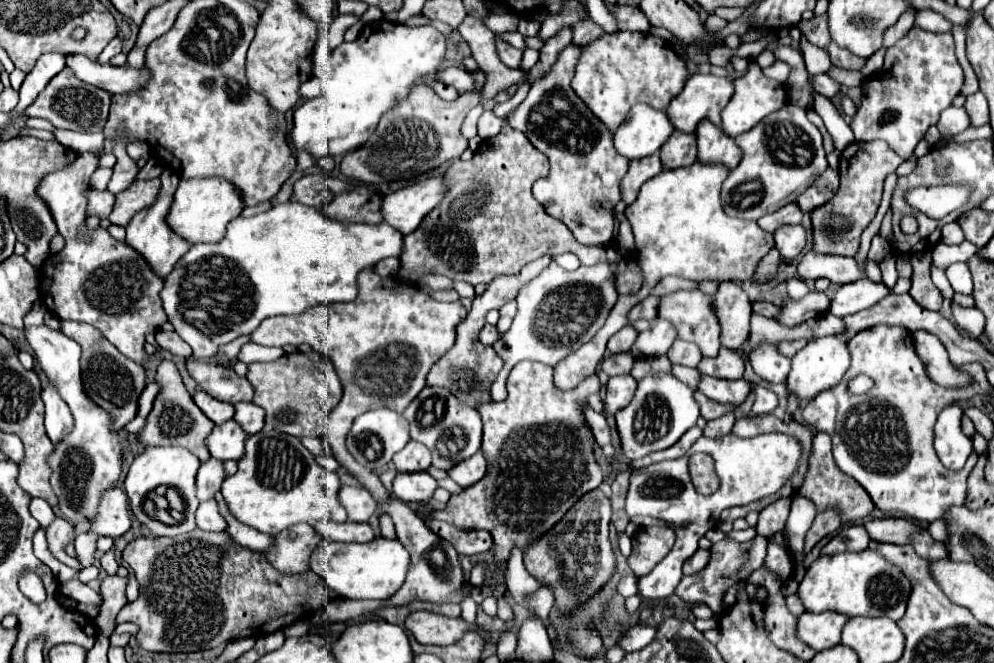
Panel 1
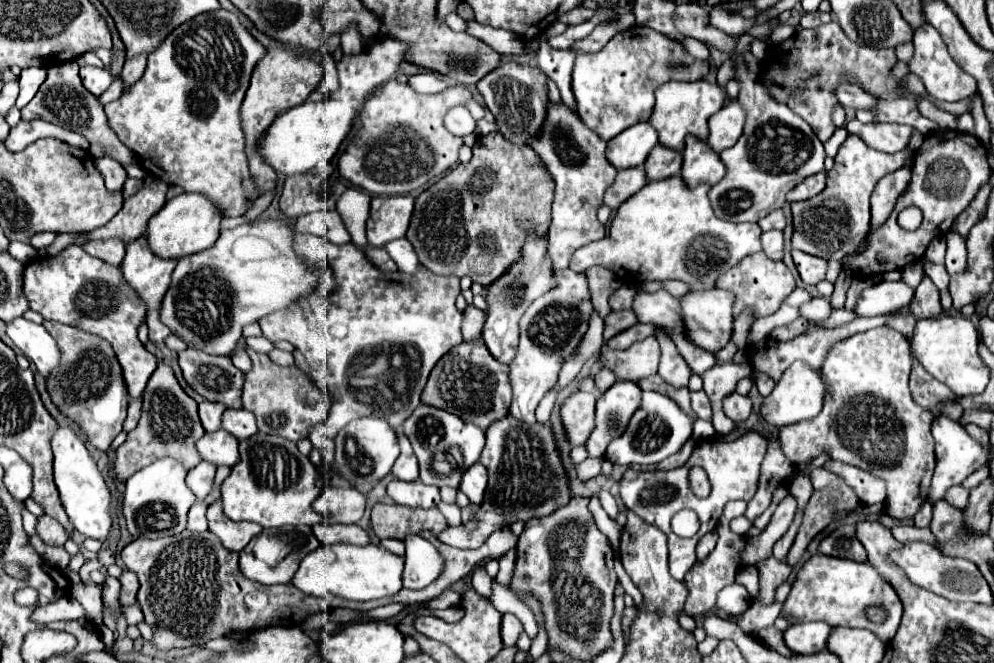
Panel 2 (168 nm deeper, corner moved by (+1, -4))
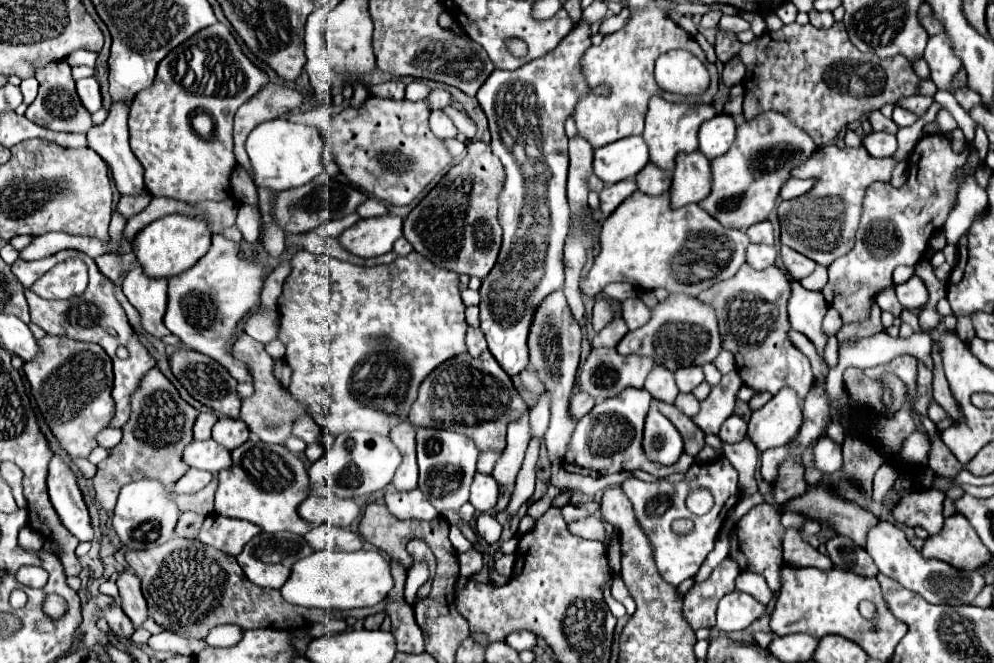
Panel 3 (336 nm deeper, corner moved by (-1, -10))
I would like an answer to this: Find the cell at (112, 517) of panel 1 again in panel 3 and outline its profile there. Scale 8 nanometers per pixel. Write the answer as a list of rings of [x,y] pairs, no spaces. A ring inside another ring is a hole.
[[[55,455],[49,463],[49,477],[47,477],[49,499],[61,517],[63,525],[79,539],[79,541],[93,541],[95,531],[91,525],[91,515],[85,505],[83,493],[77,483],[77,475],[73,473],[71,465],[63,461],[61,455]]]

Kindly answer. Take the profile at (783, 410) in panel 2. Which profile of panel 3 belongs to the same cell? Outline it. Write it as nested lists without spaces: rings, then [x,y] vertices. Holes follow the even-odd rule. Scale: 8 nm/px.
[[[783,387],[769,403],[753,411],[747,435],[755,447],[765,451],[771,447],[787,445],[803,425],[803,407],[791,387]]]

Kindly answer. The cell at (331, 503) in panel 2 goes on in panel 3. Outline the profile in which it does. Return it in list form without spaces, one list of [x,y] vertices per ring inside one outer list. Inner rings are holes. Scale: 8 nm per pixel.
[[[311,493],[299,507],[299,515],[313,525],[327,523],[335,527],[349,527],[359,517],[359,513],[361,507],[355,499],[343,499],[337,495],[321,497],[317,493]]]

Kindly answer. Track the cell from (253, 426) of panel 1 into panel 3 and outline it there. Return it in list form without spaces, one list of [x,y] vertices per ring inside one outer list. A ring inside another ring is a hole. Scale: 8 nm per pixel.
[[[221,417],[213,427],[213,439],[229,451],[241,447],[249,439],[249,427],[241,419]]]

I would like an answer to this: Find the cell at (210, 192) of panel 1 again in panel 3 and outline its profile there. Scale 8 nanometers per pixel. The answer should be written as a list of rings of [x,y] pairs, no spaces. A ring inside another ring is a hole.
[[[167,215],[163,219],[153,221],[145,229],[139,231],[135,237],[135,255],[141,263],[143,271],[149,277],[173,277],[179,271],[185,271],[187,267],[193,267],[211,247],[211,231],[205,221],[199,217],[189,215]]]

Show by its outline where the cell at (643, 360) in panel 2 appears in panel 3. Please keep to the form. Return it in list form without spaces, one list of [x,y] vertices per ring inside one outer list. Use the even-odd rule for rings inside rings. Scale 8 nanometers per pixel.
[[[599,347],[593,349],[589,359],[585,361],[579,379],[581,379],[581,391],[591,393],[597,399],[607,399],[607,397],[615,397],[619,395],[623,389],[627,387],[643,387],[647,375],[651,373],[651,369],[655,367],[655,361],[651,357],[643,357],[643,355],[619,355],[617,349],[609,349],[609,347]]]

